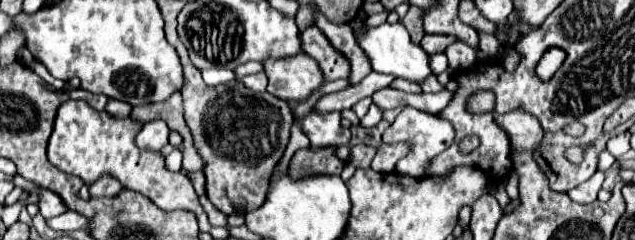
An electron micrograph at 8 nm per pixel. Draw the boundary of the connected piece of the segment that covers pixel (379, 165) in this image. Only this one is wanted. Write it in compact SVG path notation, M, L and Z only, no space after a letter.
M396 142L396 144L382 144L378 148L376 158L372 160L372 170L376 172L394 172L396 162L410 152L410 146L406 142Z

